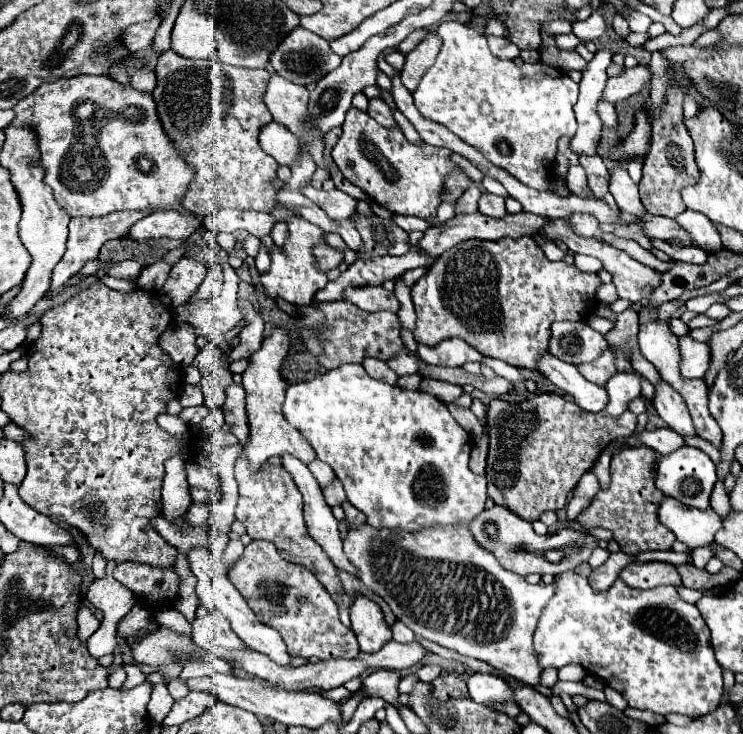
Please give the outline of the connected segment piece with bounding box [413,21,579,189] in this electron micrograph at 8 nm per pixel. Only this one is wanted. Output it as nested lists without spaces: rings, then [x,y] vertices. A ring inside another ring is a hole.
[[[447,21],[437,27],[437,35],[443,41],[443,47],[437,55],[433,67],[425,73],[419,87],[413,93],[415,107],[419,113],[461,137],[471,147],[479,149],[493,165],[503,167],[509,175],[519,179],[521,183],[547,189],[547,173],[551,173],[551,165],[557,155],[557,141],[565,135],[573,135],[577,129],[573,105],[577,101],[579,85],[565,75],[563,71],[547,65],[547,63],[525,63],[515,65],[513,61],[505,61],[495,57],[489,51],[487,39],[483,33],[477,33],[473,27],[467,27],[457,21]]]

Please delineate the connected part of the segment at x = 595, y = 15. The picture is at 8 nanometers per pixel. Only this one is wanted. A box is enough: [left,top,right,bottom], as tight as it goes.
[572,6,606,41]

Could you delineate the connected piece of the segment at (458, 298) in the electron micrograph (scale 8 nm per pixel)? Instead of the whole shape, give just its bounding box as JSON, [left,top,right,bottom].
[411,237,601,371]

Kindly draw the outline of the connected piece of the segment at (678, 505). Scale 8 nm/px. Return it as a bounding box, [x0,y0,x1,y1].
[659,497,723,549]

